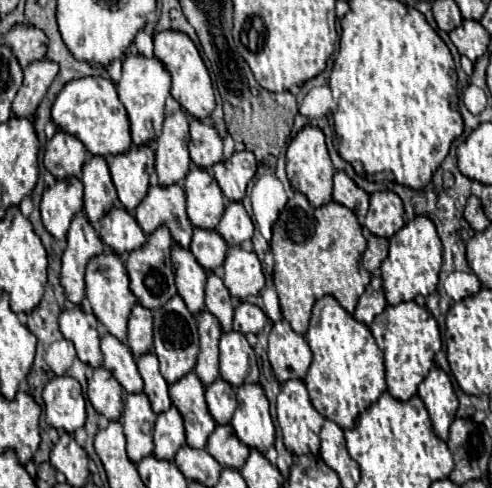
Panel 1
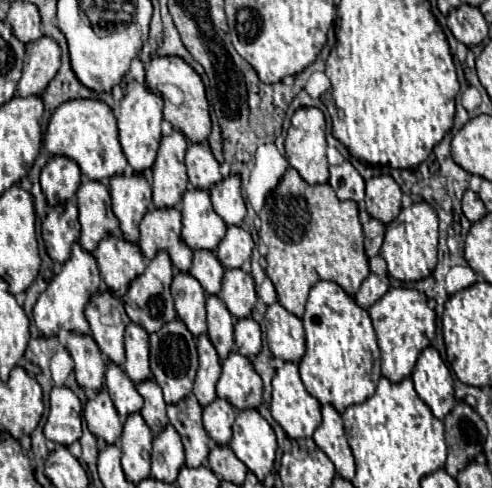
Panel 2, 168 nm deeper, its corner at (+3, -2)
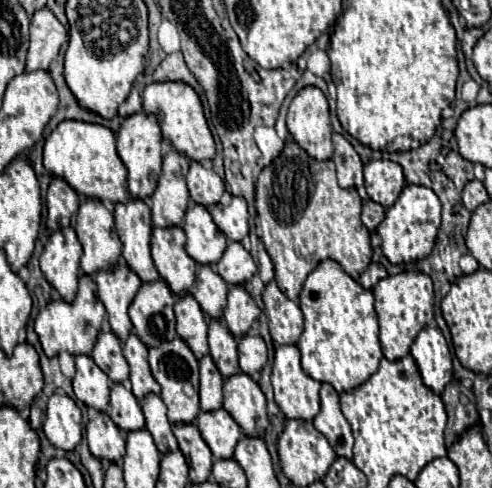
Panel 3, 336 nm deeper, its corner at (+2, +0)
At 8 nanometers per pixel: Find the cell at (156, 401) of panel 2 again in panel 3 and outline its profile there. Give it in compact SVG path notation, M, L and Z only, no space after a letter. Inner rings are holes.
M148 393L142 399L142 411L144 411L144 417L146 417L146 429L152 433L158 451L166 453L166 451L178 449L178 441L172 433L170 421L166 417L166 405L160 399L160 395Z

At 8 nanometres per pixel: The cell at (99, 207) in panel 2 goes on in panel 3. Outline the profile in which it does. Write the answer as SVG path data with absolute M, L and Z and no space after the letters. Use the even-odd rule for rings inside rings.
M86 197L82 201L76 215L76 233L84 249L80 257L84 273L92 275L120 261L122 241L118 239L110 209L100 199Z

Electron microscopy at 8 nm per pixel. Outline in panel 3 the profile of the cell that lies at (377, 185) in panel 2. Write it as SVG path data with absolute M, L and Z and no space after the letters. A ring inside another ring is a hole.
M370 161L364 165L364 187L372 201L382 207L394 205L398 193L402 193L406 179L402 167L394 161Z

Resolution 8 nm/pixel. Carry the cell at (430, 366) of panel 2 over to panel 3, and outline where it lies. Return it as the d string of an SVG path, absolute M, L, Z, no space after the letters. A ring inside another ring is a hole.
M426 327L420 331L412 345L412 357L418 365L422 381L436 395L454 379L452 377L452 355L448 343L438 327Z

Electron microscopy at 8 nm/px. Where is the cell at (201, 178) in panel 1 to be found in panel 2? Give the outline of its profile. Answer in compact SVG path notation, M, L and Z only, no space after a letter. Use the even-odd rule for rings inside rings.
M197 189L187 191L181 201L181 213L183 243L193 251L195 249L215 251L227 231L227 225L221 223L221 217L213 211L209 203L209 193Z

